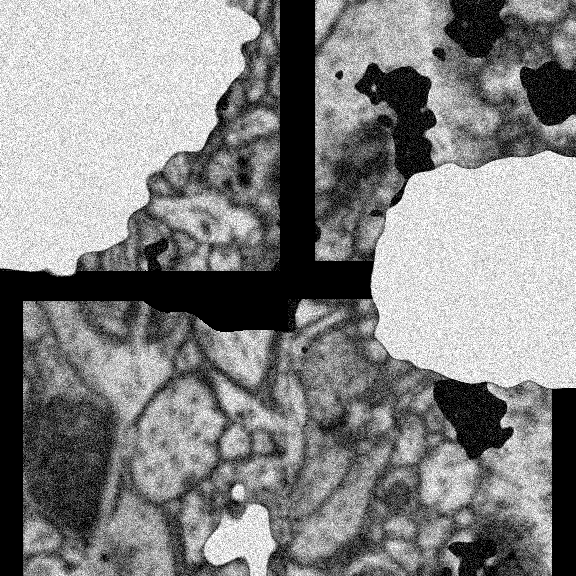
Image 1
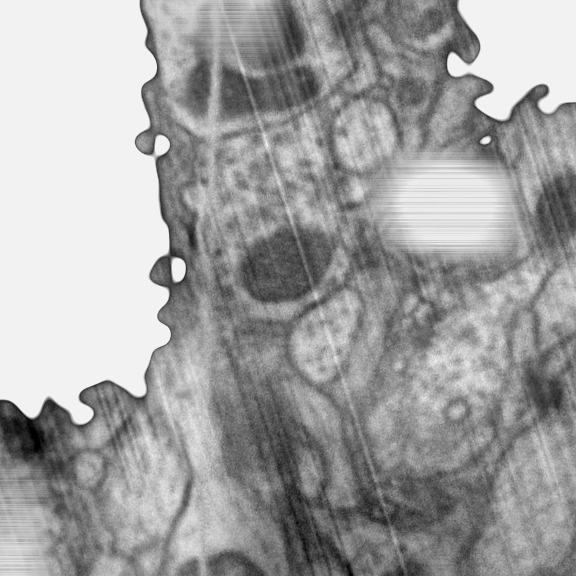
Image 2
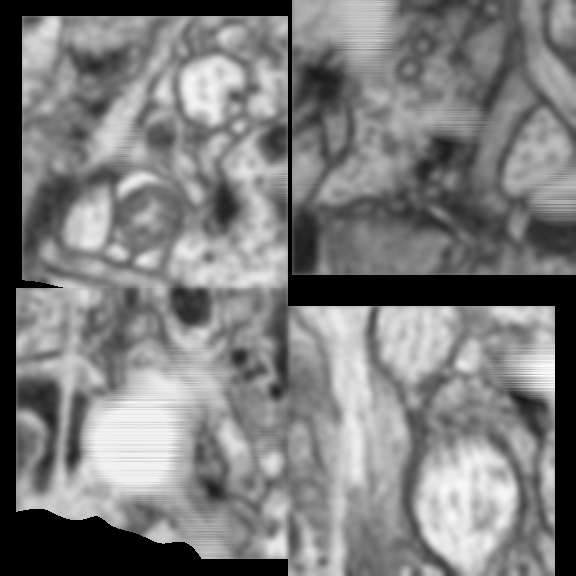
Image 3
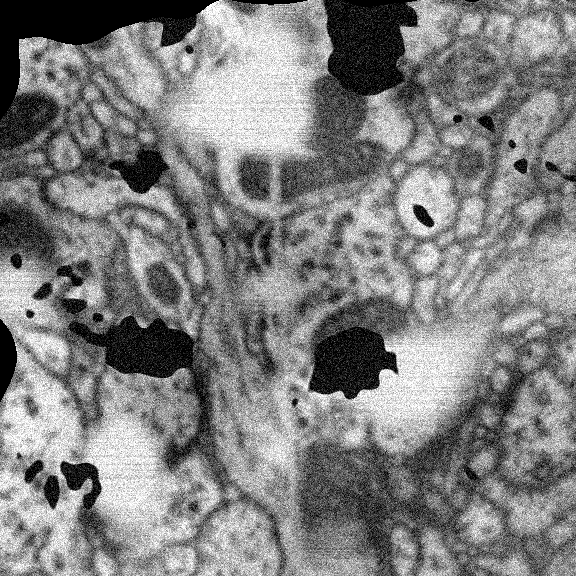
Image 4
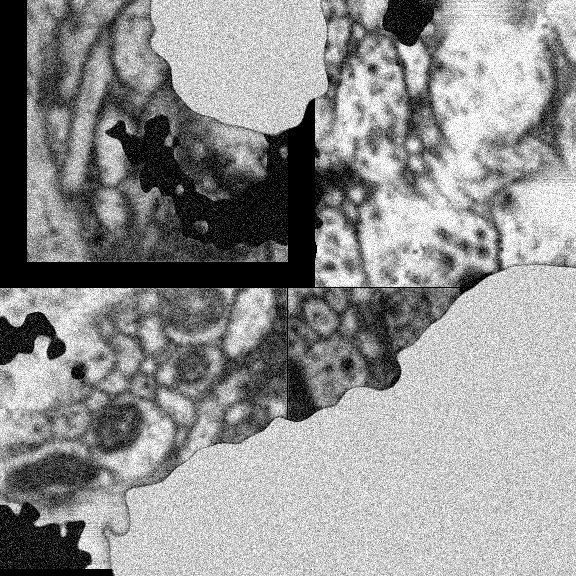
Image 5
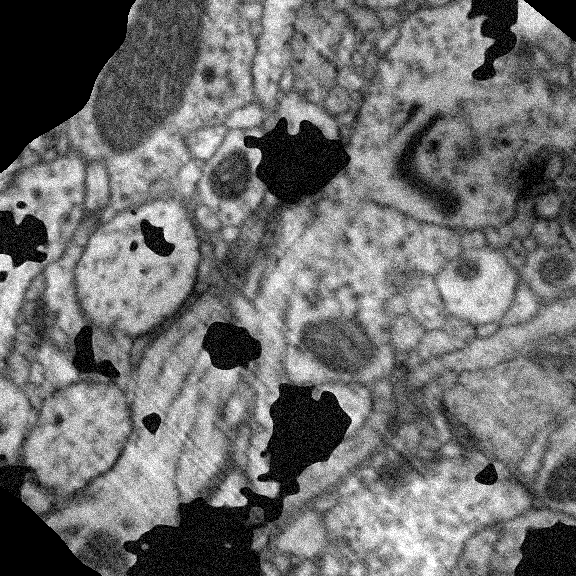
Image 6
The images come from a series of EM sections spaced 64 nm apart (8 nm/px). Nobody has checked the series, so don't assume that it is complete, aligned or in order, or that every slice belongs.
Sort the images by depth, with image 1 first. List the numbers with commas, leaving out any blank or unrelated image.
1, 4, 2, 3, 6, 5

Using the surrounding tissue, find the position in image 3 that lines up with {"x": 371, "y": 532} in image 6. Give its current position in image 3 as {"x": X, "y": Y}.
{"x": 435, "y": 82}

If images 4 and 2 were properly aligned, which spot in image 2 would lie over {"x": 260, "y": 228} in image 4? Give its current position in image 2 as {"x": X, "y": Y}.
{"x": 196, "y": 145}

